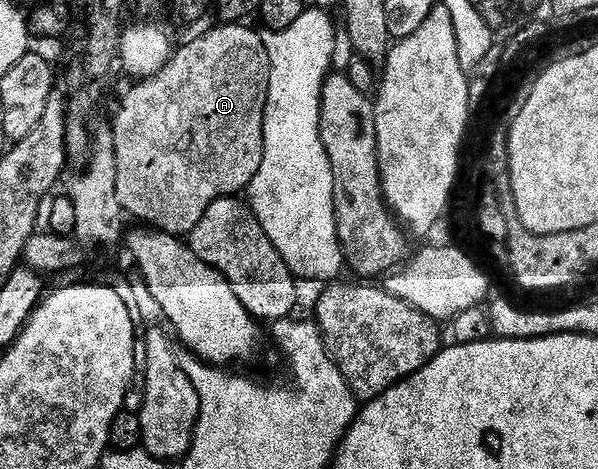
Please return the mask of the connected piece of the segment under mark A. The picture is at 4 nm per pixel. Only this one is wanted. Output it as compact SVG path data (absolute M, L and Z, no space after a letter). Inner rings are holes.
M224 22L221 28L212 28L205 36L192 40L173 51L172 56L166 61L153 76L145 76L124 96L116 117L110 121L112 137L114 138L114 154L118 168L118 202L124 208L129 217L137 216L145 225L153 229L169 232L172 236L187 237L189 232L198 226L202 214L213 202L221 196L235 197L247 189L248 184L258 174L258 166L262 166L264 157L264 115L266 114L266 102L268 101L268 87L270 86L270 58L266 54L263 35L252 28L244 28L240 22Z

